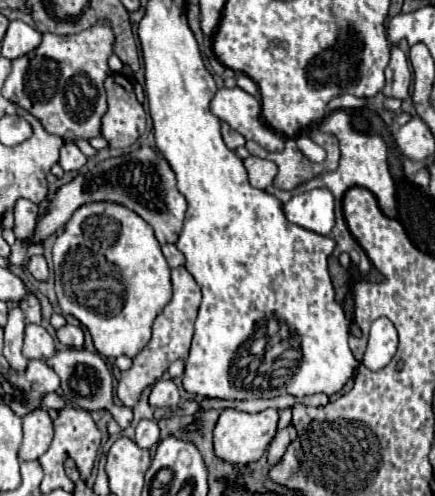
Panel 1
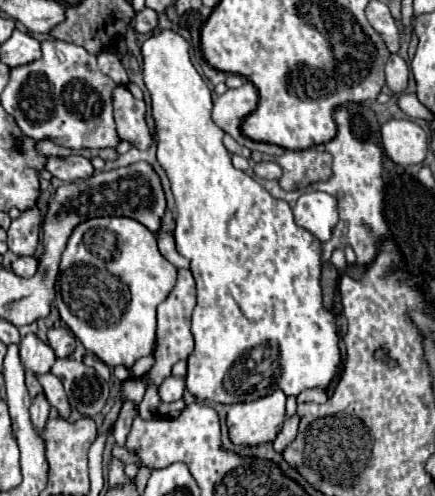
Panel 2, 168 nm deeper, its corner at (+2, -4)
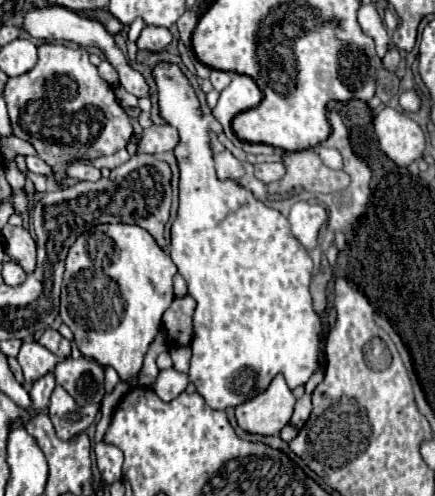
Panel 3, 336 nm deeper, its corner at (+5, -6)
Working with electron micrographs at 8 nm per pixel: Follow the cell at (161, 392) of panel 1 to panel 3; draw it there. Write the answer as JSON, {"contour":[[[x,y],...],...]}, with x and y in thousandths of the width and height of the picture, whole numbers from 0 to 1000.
{"contour":[[[386,742],[386,746],[372,746],[363,754],[363,766],[354,774],[354,790],[377,806],[377,810],[391,810],[400,806],[405,798],[414,798],[432,778],[432,754],[418,754],[418,750],[405,750],[400,742]]]}

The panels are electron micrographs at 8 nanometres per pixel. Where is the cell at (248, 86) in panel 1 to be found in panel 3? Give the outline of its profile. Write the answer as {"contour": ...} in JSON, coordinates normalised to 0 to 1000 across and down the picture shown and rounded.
{"contour":[[[487,141],[483,145],[483,165],[506,185],[506,181],[515,181],[529,169],[529,149],[524,145],[510,145],[510,141]]]}

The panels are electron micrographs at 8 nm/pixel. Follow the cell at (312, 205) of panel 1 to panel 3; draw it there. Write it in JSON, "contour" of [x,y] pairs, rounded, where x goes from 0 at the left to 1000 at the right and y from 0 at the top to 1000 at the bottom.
{"contour":[[[680,407],[667,423],[667,452],[671,452],[671,468],[676,476],[708,500],[722,504],[731,496],[731,468],[740,460],[740,452],[749,448],[754,431],[740,415],[731,411],[713,411],[713,407]]]}

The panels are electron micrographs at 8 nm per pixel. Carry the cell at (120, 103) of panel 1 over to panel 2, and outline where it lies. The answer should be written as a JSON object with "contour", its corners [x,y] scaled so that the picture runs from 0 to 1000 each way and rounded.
{"contour":[[[269,173],[260,185],[260,214],[274,278],[301,286],[320,302],[343,302],[352,274],[333,246],[333,206],[306,198],[287,173]]]}

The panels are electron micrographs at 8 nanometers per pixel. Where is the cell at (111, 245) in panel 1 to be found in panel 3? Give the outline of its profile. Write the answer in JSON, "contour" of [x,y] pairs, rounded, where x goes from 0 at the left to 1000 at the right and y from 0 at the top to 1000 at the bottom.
{"contour":[[[230,452],[184,472],[152,520],[152,548],[143,560],[138,641],[170,669],[170,685],[198,722],[216,722],[230,738],[262,742],[280,770],[308,762],[326,742],[326,726],[368,669],[372,629],[400,605],[395,560],[405,532],[372,508],[359,484],[322,456],[299,452]]]}

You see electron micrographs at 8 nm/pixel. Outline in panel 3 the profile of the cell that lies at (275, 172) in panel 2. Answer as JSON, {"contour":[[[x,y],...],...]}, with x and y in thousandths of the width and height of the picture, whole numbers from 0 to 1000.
{"contour":[[[644,327],[589,331],[589,335],[584,335],[584,355],[589,355],[593,363],[611,367],[611,371],[644,363],[644,359],[653,355],[653,347],[657,347],[657,343],[653,343],[653,331],[644,331]]]}

